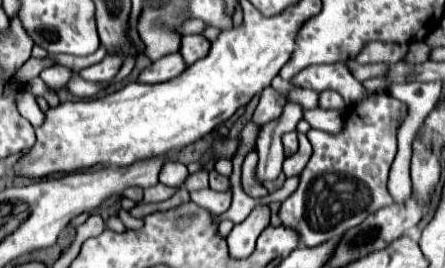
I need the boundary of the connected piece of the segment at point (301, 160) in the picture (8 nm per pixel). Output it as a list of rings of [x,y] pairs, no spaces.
[[[300,134],[298,138],[300,138],[300,148],[298,148],[298,152],[292,154],[292,156],[288,156],[288,158],[284,160],[284,174],[286,174],[288,178],[300,174],[300,172],[304,170],[306,162],[310,160],[310,154],[312,154],[312,146],[310,146],[306,134]]]

